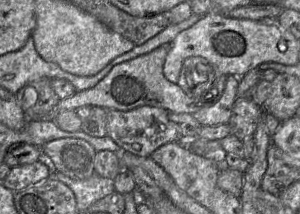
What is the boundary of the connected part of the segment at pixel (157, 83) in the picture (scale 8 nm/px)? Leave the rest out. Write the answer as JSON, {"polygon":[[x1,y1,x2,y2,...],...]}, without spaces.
{"polygon":[[165,43,147,54,114,66,94,87,60,99,49,118,60,111,76,110,81,106,99,106,105,109,129,111,148,105,164,108,168,112,189,114,211,107,209,101,188,96,177,83,172,83,164,76,163,66,170,49,171,43]]}

